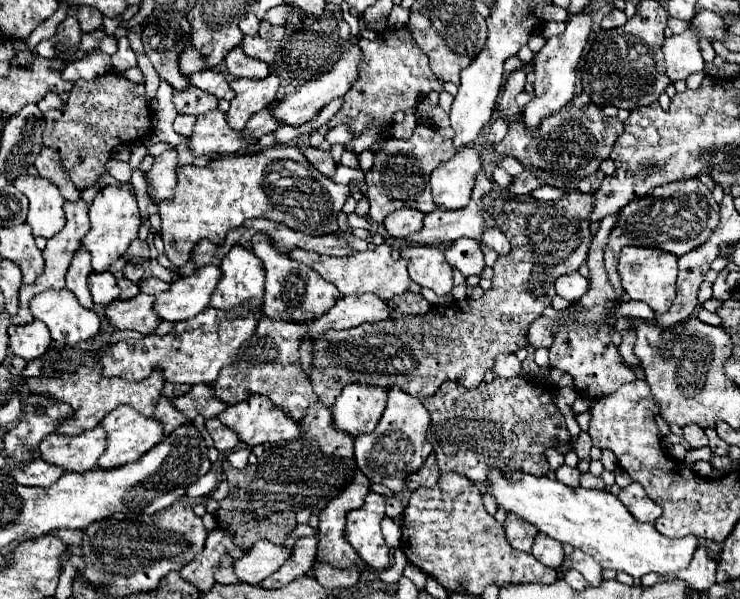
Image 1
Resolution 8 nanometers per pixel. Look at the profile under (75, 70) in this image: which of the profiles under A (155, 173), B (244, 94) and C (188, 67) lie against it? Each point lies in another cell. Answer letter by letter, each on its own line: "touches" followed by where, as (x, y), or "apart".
A: apart
B: apart
C: apart

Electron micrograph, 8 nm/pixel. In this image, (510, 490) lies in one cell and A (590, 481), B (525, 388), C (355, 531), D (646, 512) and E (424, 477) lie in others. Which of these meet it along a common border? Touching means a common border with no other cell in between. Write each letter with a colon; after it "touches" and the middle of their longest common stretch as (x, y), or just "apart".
A: touches (593, 488)
B: touches (512, 472)
C: apart
D: touches (631, 513)
E: apart

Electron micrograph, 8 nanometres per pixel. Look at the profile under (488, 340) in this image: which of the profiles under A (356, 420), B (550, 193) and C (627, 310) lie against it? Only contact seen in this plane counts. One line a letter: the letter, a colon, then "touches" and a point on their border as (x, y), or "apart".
A: touches (357, 383)
B: touches (548, 201)
C: apart

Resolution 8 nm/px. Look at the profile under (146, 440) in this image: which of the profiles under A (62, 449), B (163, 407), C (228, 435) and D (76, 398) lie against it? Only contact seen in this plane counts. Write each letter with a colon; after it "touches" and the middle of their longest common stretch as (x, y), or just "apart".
A: touches (106, 444)
B: touches (160, 423)
C: apart
D: touches (130, 407)

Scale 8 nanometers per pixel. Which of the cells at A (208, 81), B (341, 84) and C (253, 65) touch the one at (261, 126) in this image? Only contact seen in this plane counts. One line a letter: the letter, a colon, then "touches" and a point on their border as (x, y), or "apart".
A: apart
B: touches (272, 116)
C: apart

